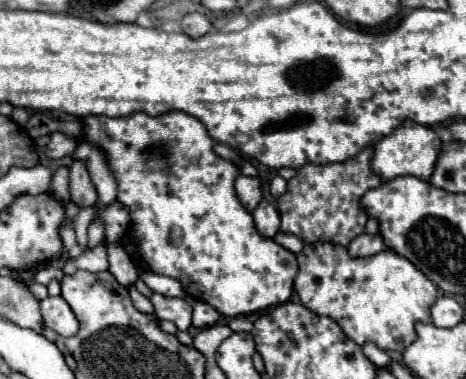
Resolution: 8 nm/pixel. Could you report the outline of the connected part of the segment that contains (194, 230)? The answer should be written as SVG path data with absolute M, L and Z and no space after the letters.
M175 110L159 116L133 112L123 118L85 116L79 120L83 124L81 140L103 150L107 166L117 180L117 200L129 208L131 222L125 236L135 240L135 254L141 266L153 274L179 280L189 296L211 304L229 318L259 312L291 298L293 280L297 276L295 254L257 234L251 214L237 202L233 188L239 174L237 166L213 154L213 140L197 118Z

